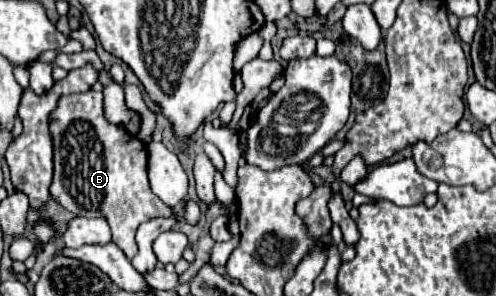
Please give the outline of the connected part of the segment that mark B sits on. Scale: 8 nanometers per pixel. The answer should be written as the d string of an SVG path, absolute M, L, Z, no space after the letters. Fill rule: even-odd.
M100 91L62 97L52 113L50 131L54 139L52 197L74 215L86 217L88 211L94 211L98 217L104 217L112 229L112 241L132 259L138 253L134 241L138 225L152 217L172 213L148 185L146 145L104 119Z

